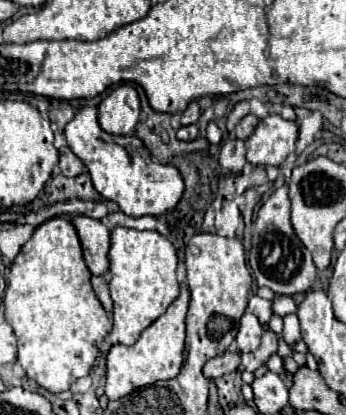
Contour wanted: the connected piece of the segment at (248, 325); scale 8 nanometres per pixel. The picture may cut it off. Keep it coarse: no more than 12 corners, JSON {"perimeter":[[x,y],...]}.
{"perimeter":[[253,313],[241,317],[237,347],[241,353],[255,351],[263,327]]}

